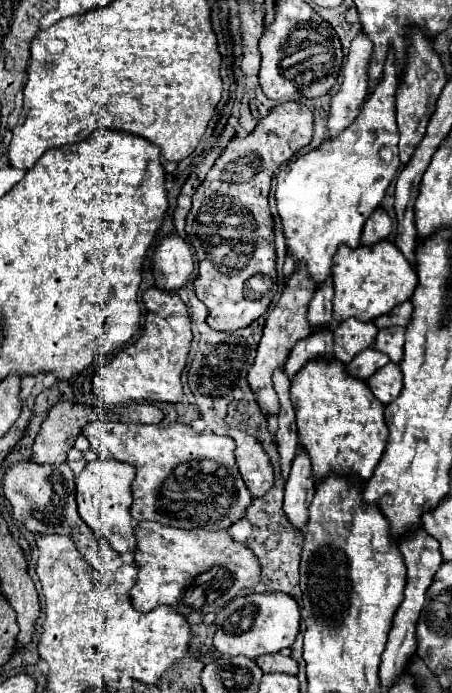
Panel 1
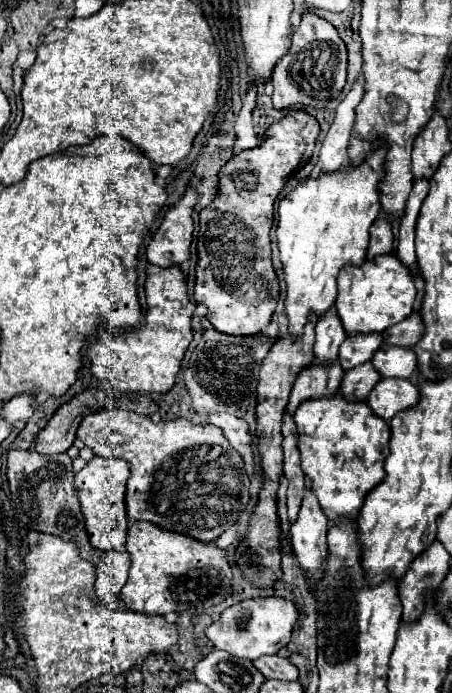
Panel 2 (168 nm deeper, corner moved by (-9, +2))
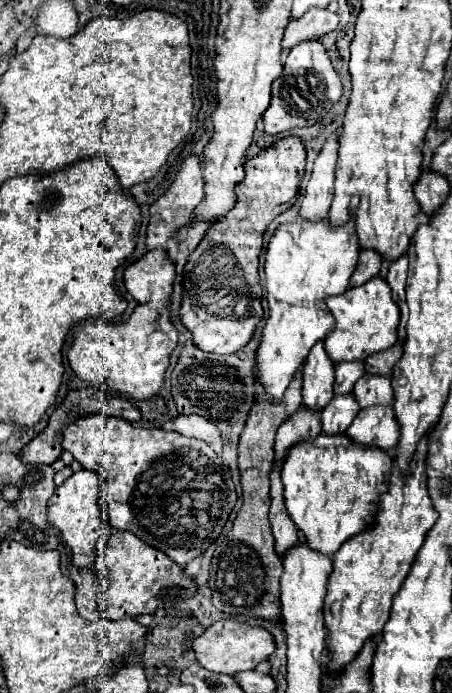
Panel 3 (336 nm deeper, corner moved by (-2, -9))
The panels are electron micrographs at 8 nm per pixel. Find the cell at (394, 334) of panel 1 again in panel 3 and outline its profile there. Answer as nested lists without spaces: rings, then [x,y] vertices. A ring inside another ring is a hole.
[[[363,374],[361,380],[355,384],[353,396],[355,396],[359,408],[367,408],[367,406],[387,406],[387,404],[393,402],[391,380],[389,380],[389,376]]]

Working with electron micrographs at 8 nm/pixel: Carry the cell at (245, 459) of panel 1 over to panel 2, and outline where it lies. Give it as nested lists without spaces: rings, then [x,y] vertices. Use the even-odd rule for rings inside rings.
[[[212,413],[210,423],[224,431],[230,445],[242,455],[244,463],[252,467],[254,465],[254,453],[252,453],[252,435],[250,435],[248,423],[244,419],[228,415],[228,413]]]

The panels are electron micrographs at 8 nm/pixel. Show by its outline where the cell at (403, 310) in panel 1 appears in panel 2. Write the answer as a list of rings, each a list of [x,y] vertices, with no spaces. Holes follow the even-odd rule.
[[[414,311],[410,317],[406,317],[406,321],[400,321],[398,325],[392,325],[390,329],[386,329],[382,337],[384,337],[384,343],[390,343],[390,345],[414,347],[422,339],[422,333],[424,333],[422,315]]]

